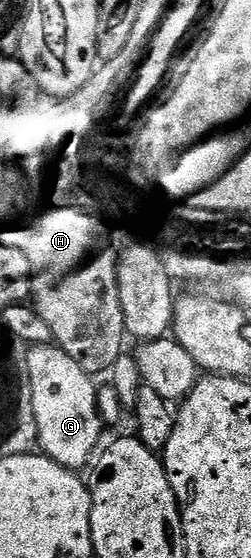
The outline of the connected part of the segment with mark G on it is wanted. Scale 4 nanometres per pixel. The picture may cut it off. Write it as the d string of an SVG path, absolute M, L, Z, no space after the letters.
M35 346L29 351L26 358L26 374L30 377L28 389L32 392L32 408L36 416L36 426L38 428L38 444L41 453L51 461L63 466L65 470L82 472L82 469L90 462L90 457L94 454L94 449L98 446L98 441L102 438L102 413L98 411L98 391L99 387L94 386L95 379L68 356L54 346Z

